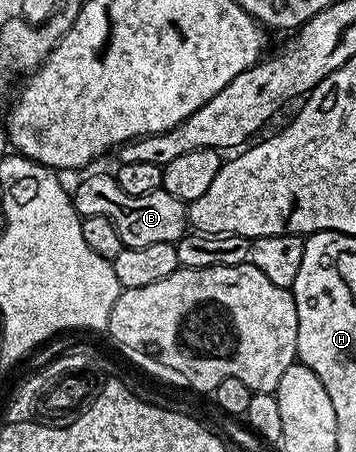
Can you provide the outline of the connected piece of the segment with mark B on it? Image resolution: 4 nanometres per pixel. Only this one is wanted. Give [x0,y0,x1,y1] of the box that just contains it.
[72,172,189,248]

